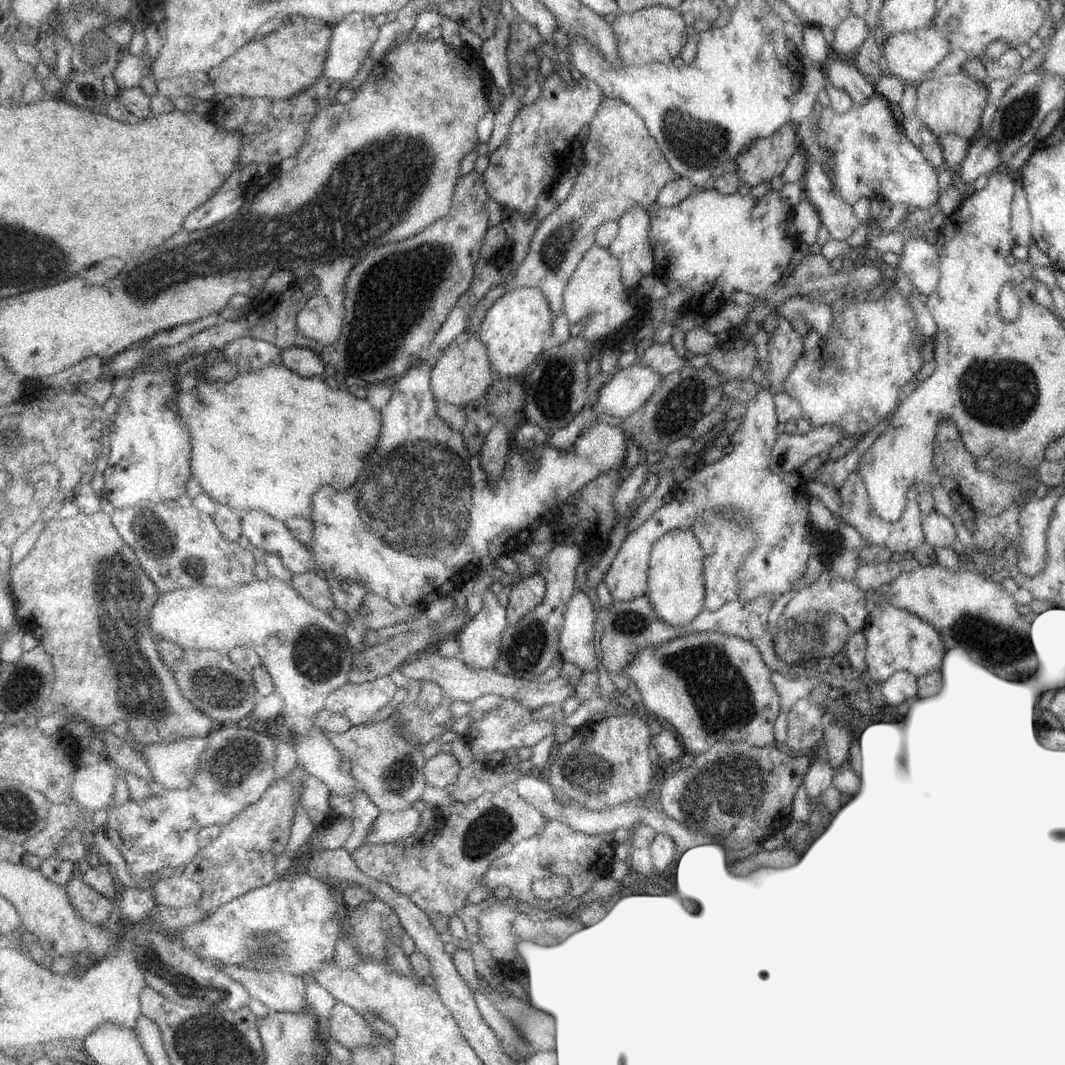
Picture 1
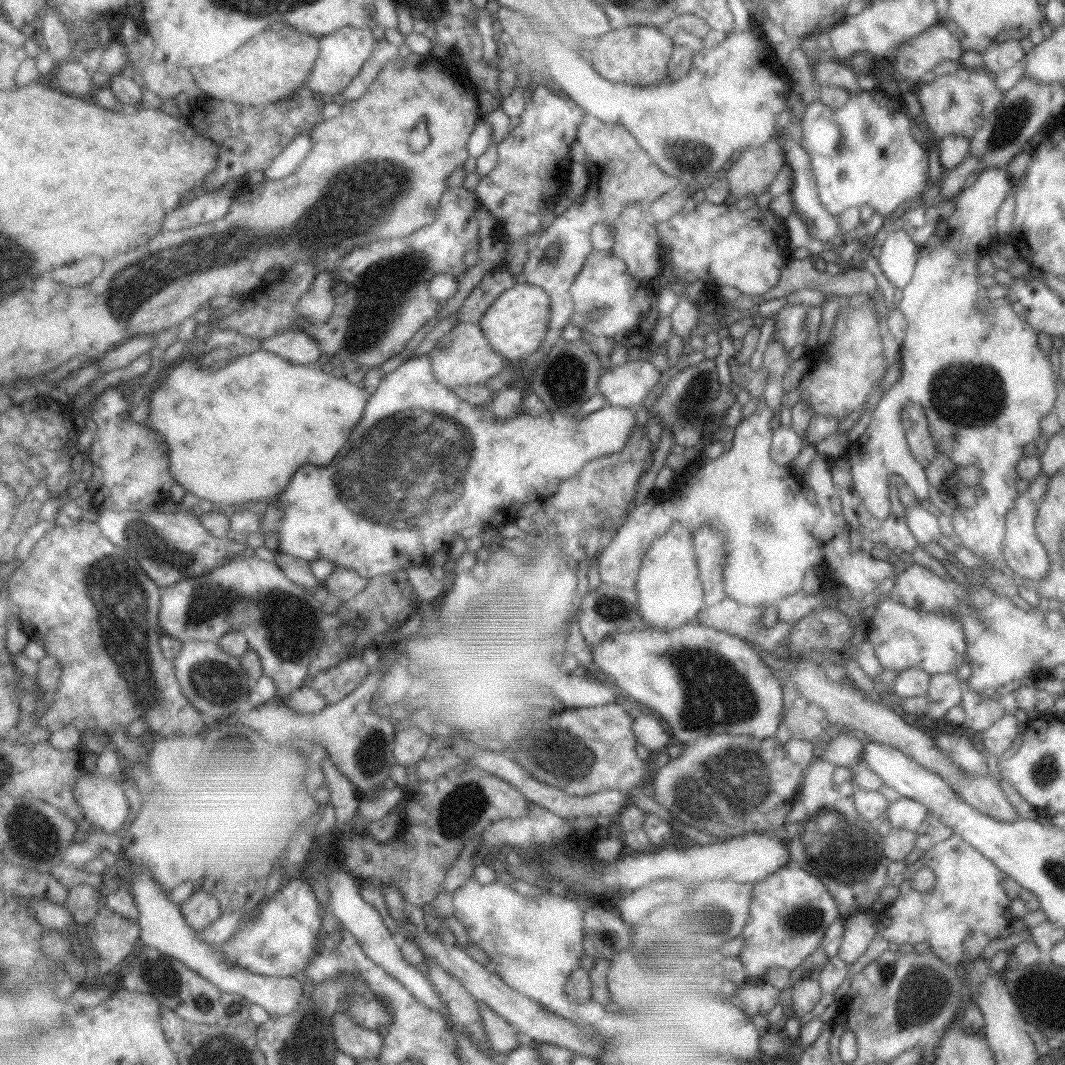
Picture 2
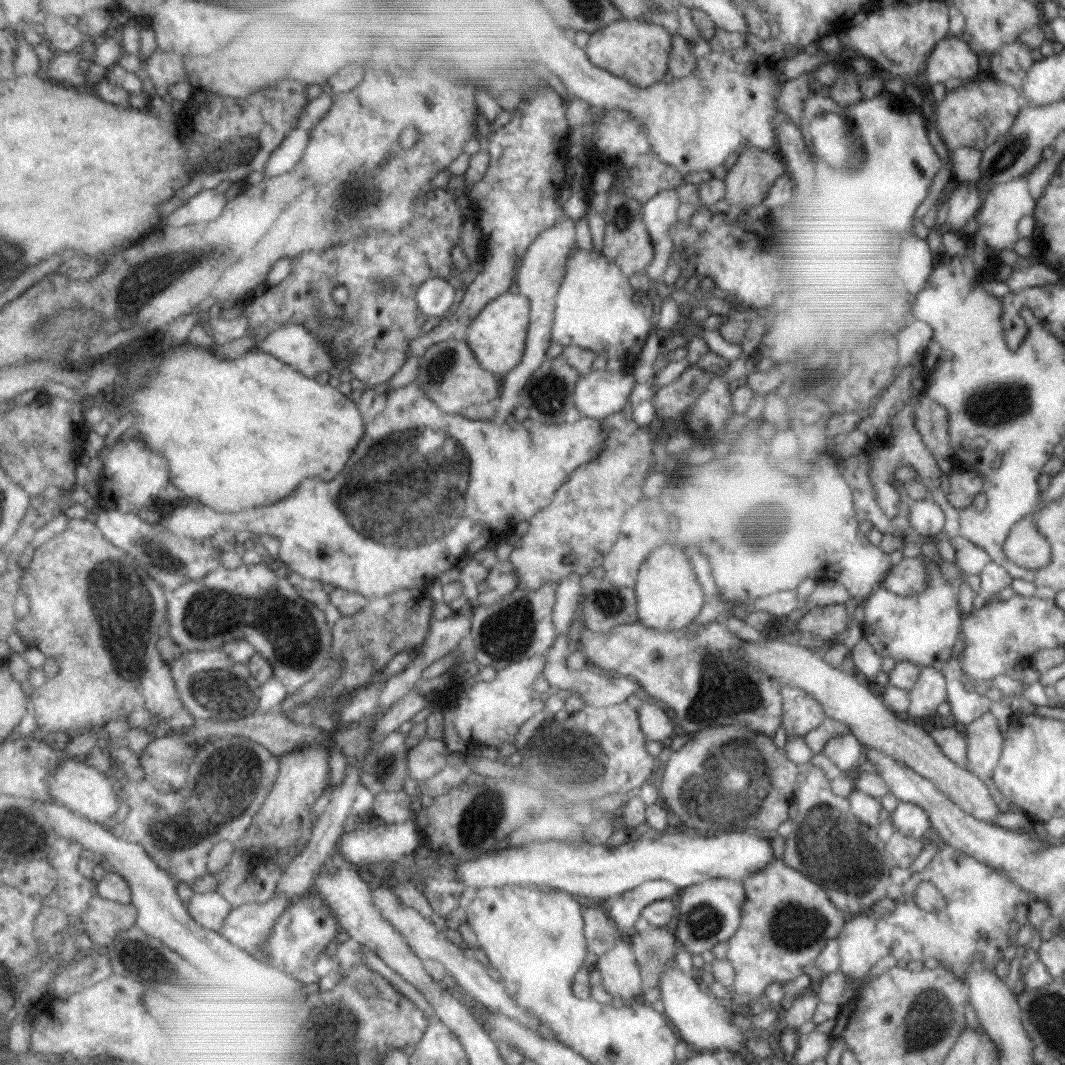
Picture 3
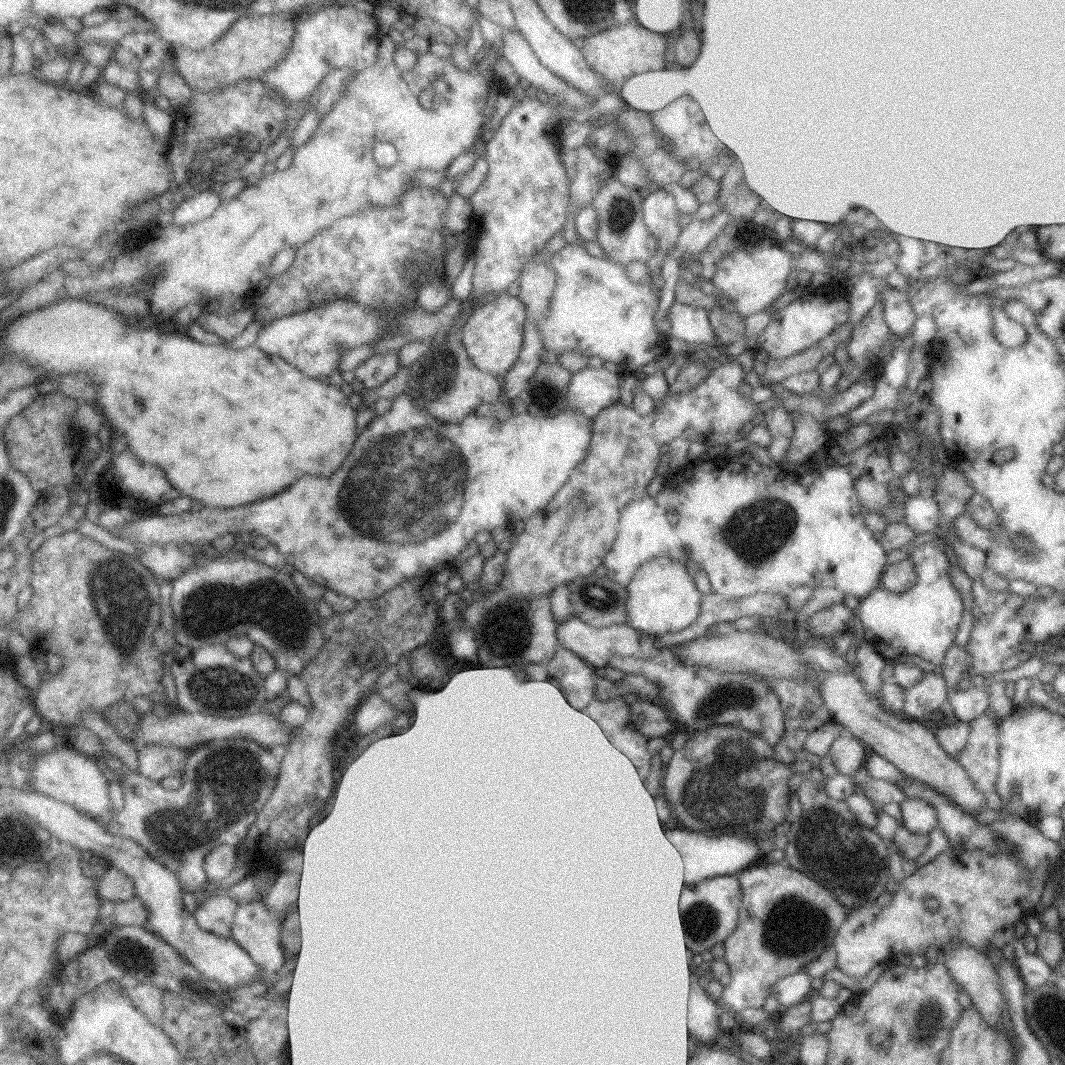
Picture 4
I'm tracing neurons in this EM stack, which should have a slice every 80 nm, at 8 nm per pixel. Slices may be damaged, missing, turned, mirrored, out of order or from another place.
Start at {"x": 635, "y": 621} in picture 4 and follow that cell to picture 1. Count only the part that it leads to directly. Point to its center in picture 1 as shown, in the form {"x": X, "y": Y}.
{"x": 676, "y": 587}

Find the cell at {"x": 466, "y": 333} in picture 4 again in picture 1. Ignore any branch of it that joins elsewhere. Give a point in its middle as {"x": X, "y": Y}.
{"x": 518, "y": 328}

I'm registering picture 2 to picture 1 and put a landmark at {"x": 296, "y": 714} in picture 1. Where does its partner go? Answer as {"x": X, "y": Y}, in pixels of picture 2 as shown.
{"x": 279, "y": 701}

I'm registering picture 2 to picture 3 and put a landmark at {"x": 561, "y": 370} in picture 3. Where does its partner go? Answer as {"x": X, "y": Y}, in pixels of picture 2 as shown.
{"x": 577, "y": 359}

